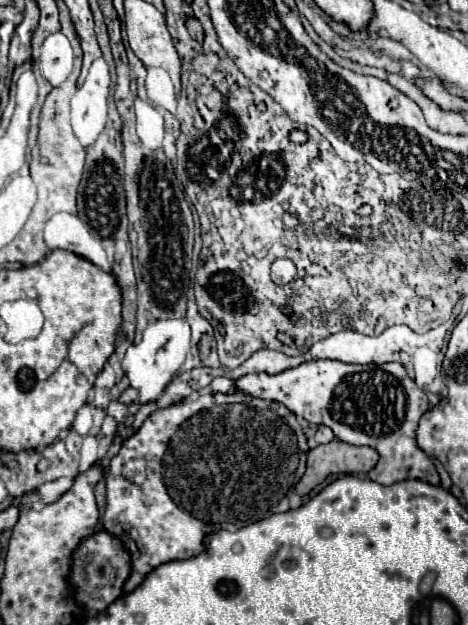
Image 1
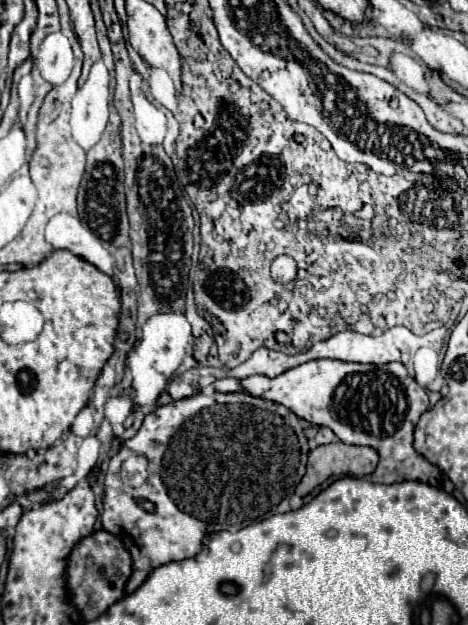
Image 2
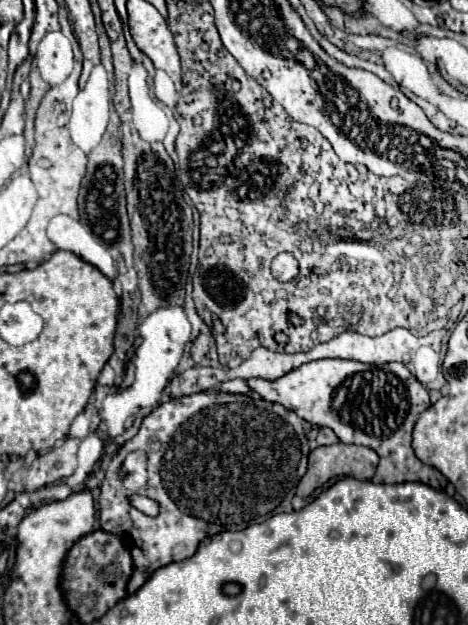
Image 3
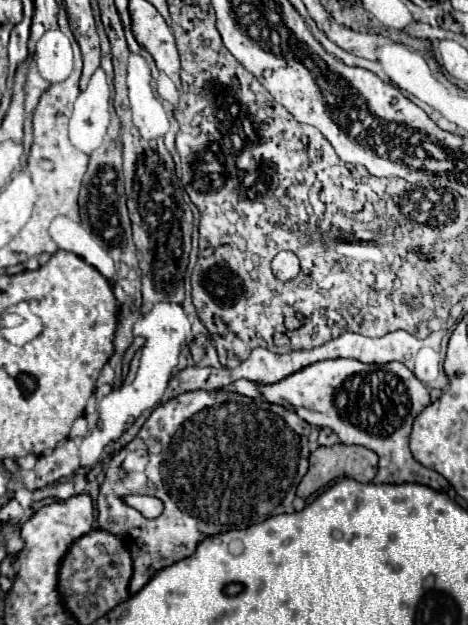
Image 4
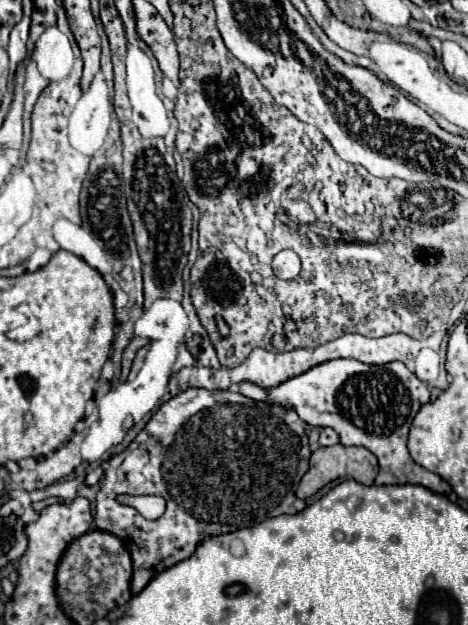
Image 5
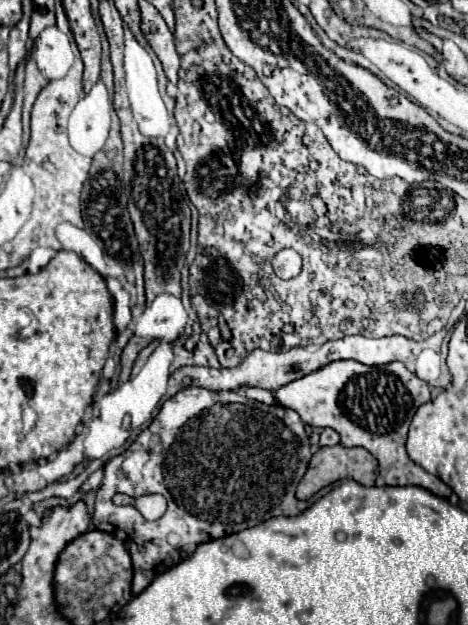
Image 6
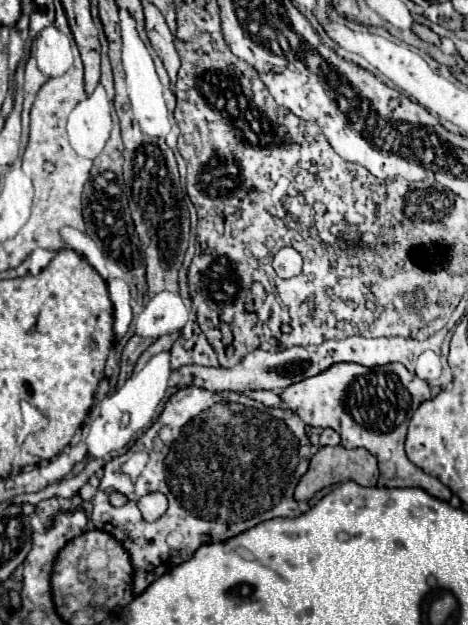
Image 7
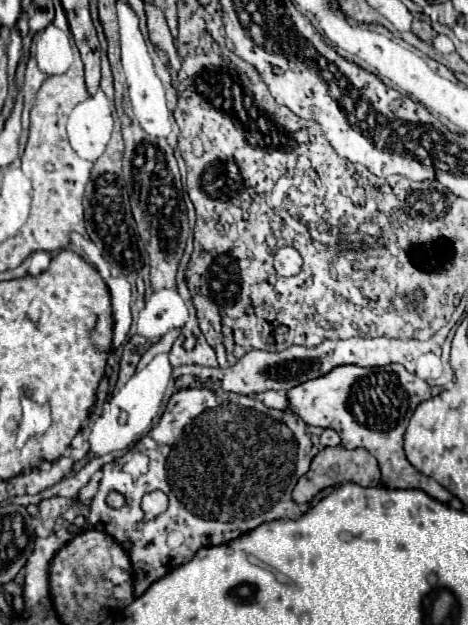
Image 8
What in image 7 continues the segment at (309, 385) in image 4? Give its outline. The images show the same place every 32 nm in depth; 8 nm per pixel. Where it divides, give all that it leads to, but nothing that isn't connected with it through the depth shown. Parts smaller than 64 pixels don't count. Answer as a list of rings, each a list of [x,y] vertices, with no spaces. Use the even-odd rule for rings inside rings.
[[[338,362],[324,372],[290,384],[280,392],[286,408],[294,410],[308,426],[332,428],[340,434],[344,448],[366,448],[378,458],[380,478],[378,486],[388,488],[408,488],[418,486],[428,494],[450,500],[452,492],[438,478],[426,474],[422,468],[414,466],[404,452],[406,430],[416,408],[430,400],[430,386],[416,374],[408,372],[404,364],[392,362],[384,366],[366,368],[356,362]]]

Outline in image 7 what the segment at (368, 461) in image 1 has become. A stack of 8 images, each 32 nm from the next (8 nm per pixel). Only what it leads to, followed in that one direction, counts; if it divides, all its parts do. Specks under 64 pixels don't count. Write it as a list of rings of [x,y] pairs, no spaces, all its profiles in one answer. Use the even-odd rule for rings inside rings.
[[[324,446],[324,448],[320,448],[312,456],[308,472],[300,478],[300,482],[296,486],[294,498],[298,502],[310,500],[318,490],[322,490],[326,486],[332,486],[338,480],[354,480],[360,486],[376,486],[376,482],[378,482],[378,464],[376,464],[376,458],[366,448],[352,448],[352,450],[348,450],[344,446]]]

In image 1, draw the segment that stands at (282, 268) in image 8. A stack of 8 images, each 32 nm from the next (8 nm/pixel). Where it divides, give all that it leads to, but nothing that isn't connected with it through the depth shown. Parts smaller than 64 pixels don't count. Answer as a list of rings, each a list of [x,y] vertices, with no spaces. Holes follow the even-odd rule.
[[[276,260],[272,264],[272,282],[278,284],[278,286],[284,286],[288,282],[292,282],[296,276],[296,266],[292,264],[292,260]]]

